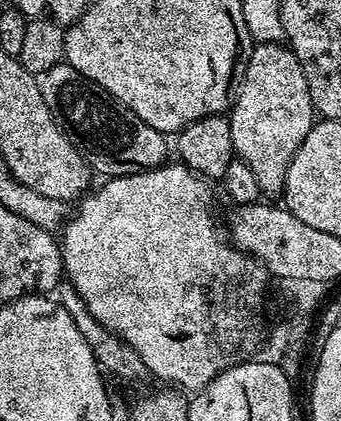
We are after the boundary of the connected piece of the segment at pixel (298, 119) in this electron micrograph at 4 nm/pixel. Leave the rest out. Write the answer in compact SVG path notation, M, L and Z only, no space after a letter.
M280 41L258 42L250 49L245 75L227 117L233 153L251 168L262 195L277 194L280 190L282 193L293 157L315 124L307 76L303 76L303 68L288 45Z

